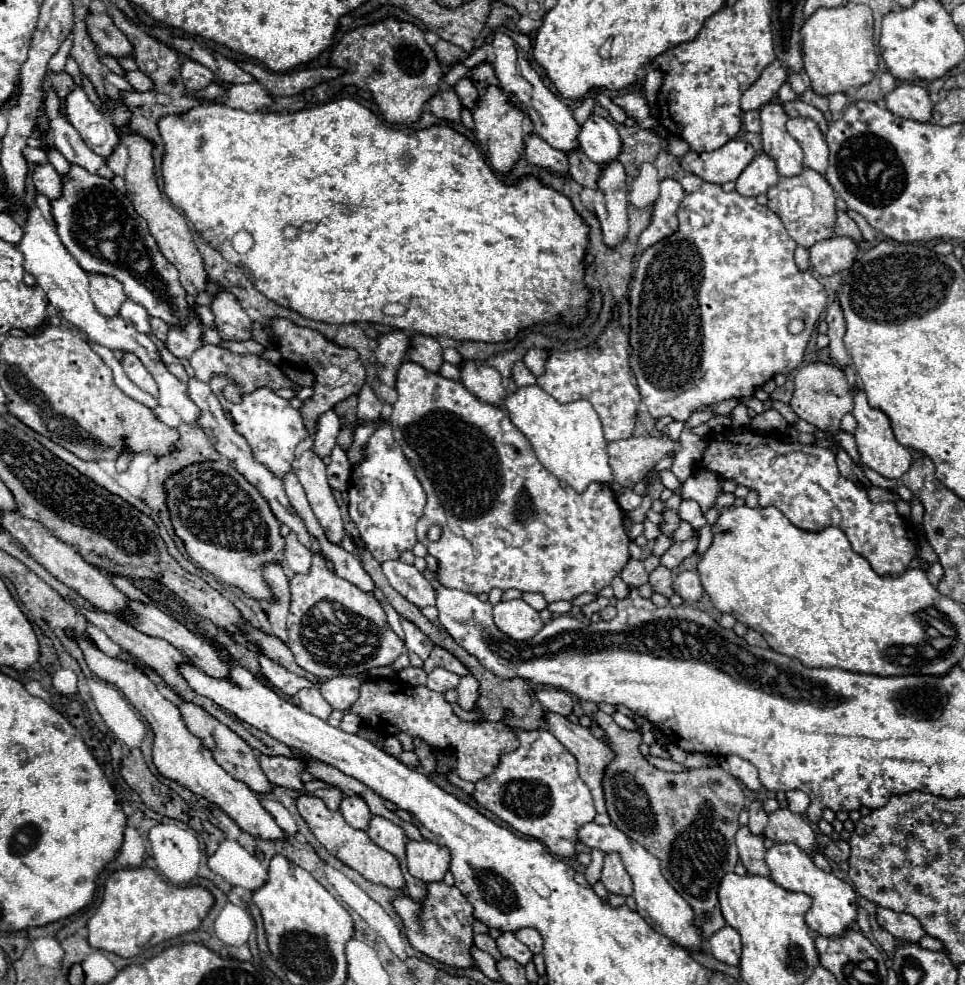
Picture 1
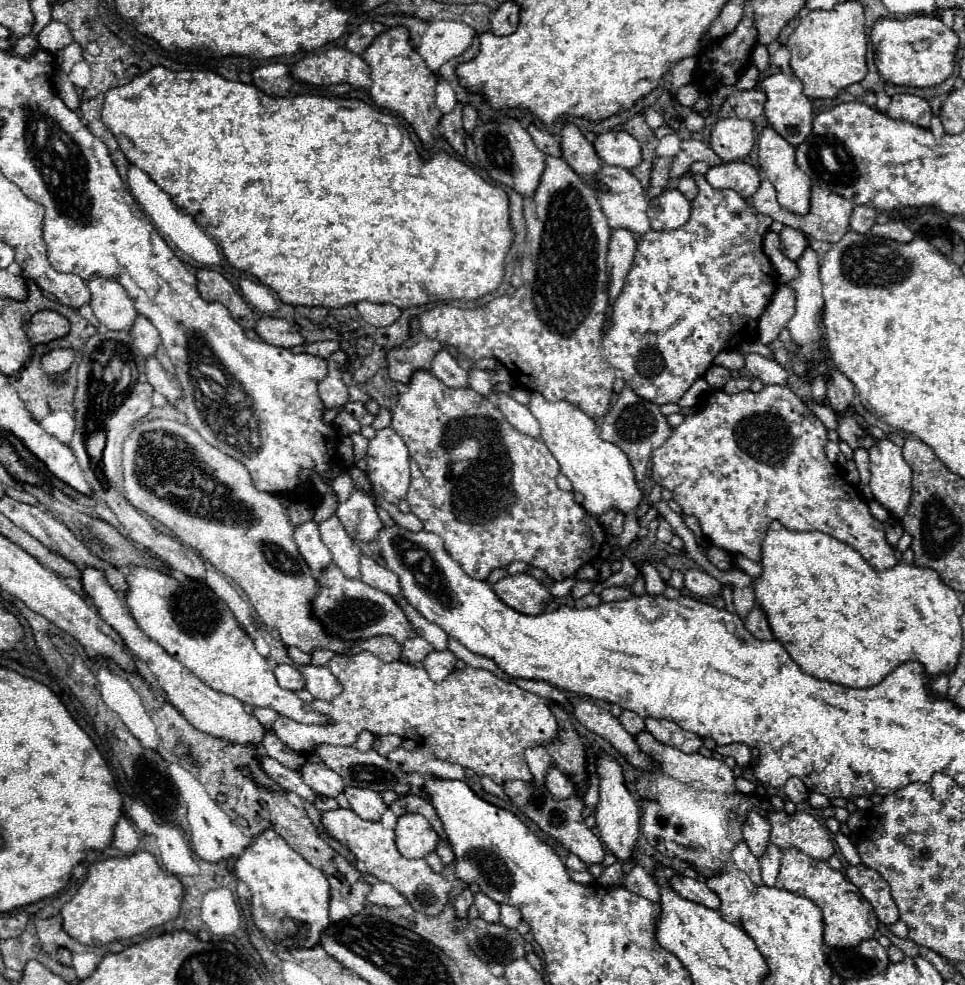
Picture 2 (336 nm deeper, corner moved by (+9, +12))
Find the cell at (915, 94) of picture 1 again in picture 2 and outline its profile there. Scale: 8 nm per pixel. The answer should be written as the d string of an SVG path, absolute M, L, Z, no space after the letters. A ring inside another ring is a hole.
M914 94L894 96L886 114L894 120L904 120L922 128L930 128L930 120L932 120L930 104L924 98L918 98Z

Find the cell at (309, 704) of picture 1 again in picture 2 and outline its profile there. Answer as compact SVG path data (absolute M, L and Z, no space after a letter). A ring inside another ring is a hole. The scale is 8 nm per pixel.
M278 664L276 670L276 680L282 688L286 690L302 690L304 688L304 678L300 674L300 670L296 666L288 666L288 664Z

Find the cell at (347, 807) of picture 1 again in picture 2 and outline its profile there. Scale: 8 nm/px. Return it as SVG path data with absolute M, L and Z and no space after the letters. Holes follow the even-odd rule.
M304 762L298 772L310 788L314 788L318 794L324 794L326 798L336 798L344 790L344 782L342 782L340 774L336 774L334 770L330 770L324 764Z

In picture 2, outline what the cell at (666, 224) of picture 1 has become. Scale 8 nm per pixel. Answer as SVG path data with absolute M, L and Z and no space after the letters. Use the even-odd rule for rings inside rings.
M666 190L658 198L650 200L648 218L654 230L680 228L690 218L690 202L678 190Z

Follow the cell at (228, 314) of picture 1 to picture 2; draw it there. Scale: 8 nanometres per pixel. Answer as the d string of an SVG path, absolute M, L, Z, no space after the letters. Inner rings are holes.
M264 316L258 320L256 324L256 334L272 344L272 346L284 346L284 348L294 348L294 346L302 346L306 344L306 340L302 338L302 334L290 326L286 320L282 318L274 318L274 316Z

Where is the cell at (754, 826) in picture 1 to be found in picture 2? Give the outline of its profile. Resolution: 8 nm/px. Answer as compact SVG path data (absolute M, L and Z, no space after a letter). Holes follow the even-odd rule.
M748 812L742 828L744 842L748 844L748 848L756 858L762 858L762 854L766 852L766 846L770 844L770 828L772 826L764 816L760 816L758 812Z

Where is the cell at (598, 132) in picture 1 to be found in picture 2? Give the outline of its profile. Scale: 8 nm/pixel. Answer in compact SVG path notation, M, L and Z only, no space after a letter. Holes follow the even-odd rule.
M624 130L598 136L594 142L594 148L596 148L598 158L610 166L620 166L620 168L632 170L642 162L640 142Z

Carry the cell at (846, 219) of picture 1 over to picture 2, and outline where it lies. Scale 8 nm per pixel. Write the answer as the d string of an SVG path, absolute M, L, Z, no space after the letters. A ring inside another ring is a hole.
M856 206L854 212L852 212L852 218L850 218L850 228L856 230L858 234L866 234L874 226L876 216L878 216L876 208L872 208L872 206Z

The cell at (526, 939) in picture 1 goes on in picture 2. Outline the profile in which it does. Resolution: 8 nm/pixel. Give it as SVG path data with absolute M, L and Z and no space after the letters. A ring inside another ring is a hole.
M510 904L500 906L500 924L508 926L508 928L516 928L520 920L522 920L522 914L516 906L510 906Z

